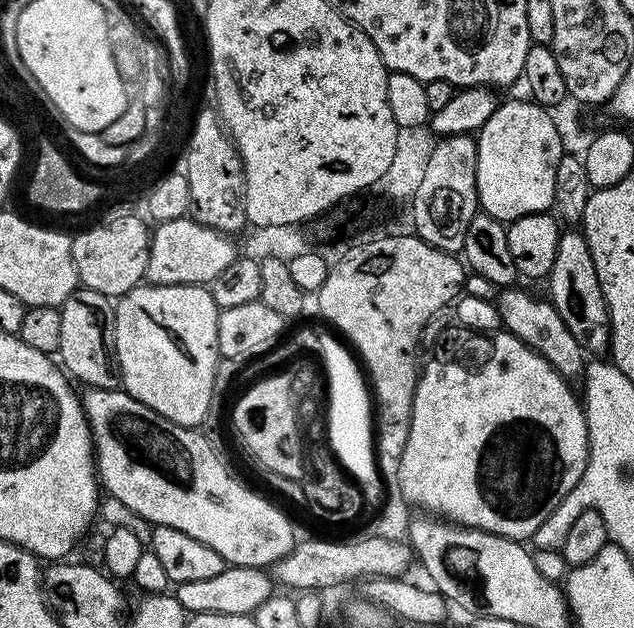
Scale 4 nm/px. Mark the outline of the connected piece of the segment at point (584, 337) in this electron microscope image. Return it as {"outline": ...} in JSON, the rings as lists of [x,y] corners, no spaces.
{"outline":[[[579,228],[561,232],[558,239],[558,255],[554,255],[554,267],[548,272],[547,296],[553,307],[562,315],[566,327],[574,334],[574,339],[583,347],[585,354],[600,355],[612,344],[612,324],[598,283],[598,271],[594,271],[594,255],[590,255],[590,243],[586,243]]]}

